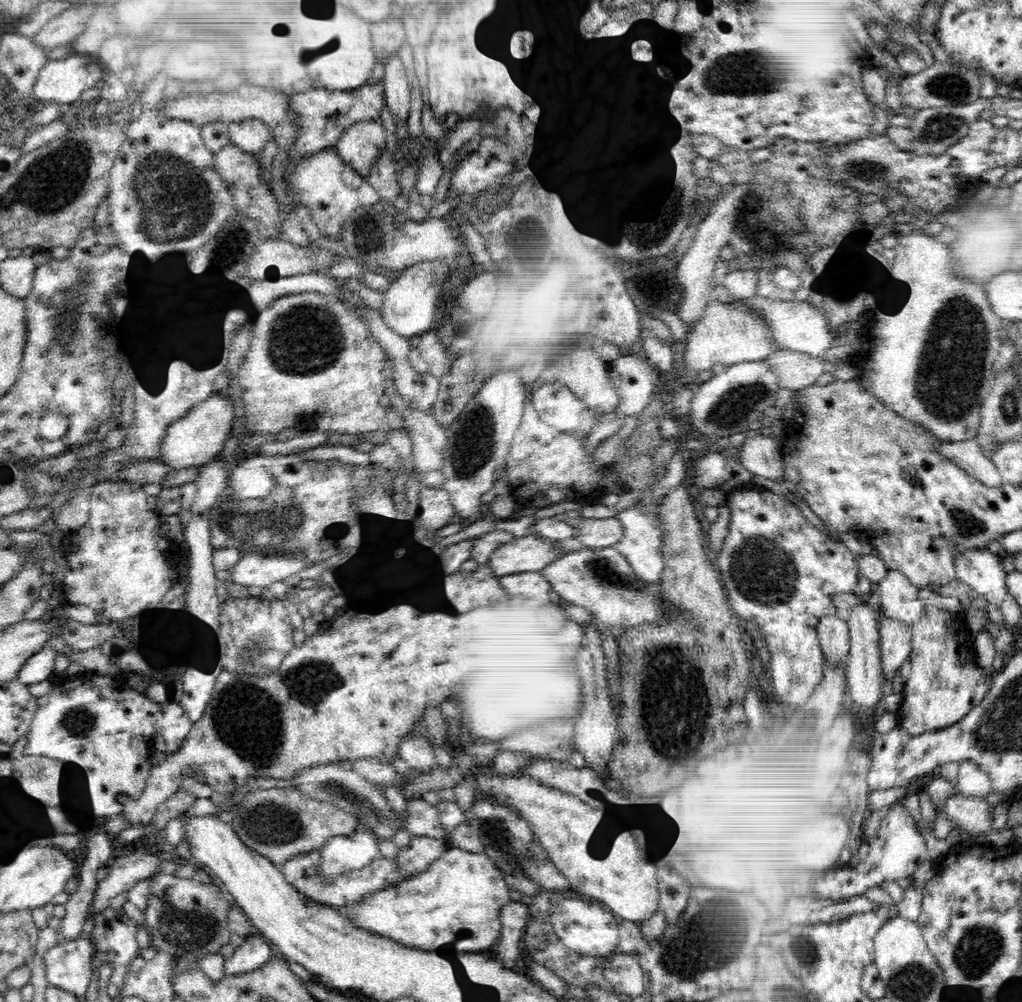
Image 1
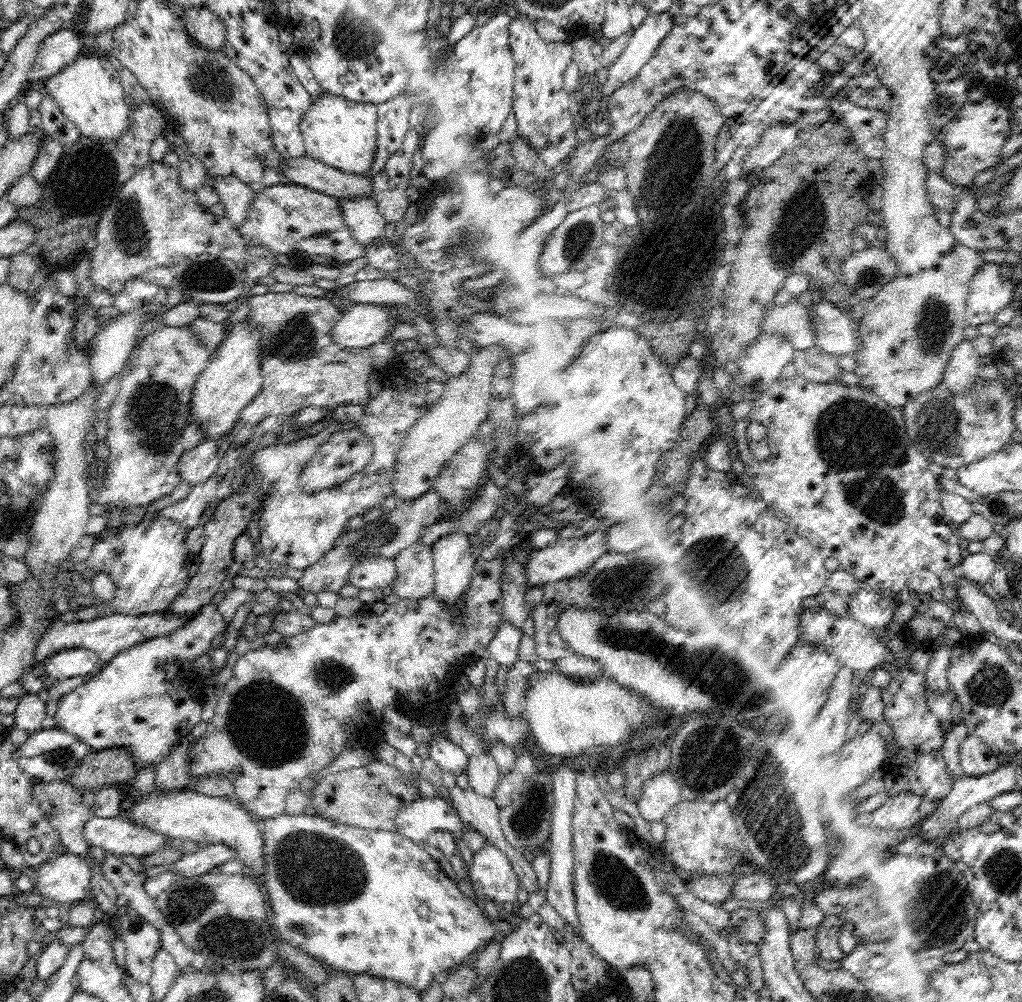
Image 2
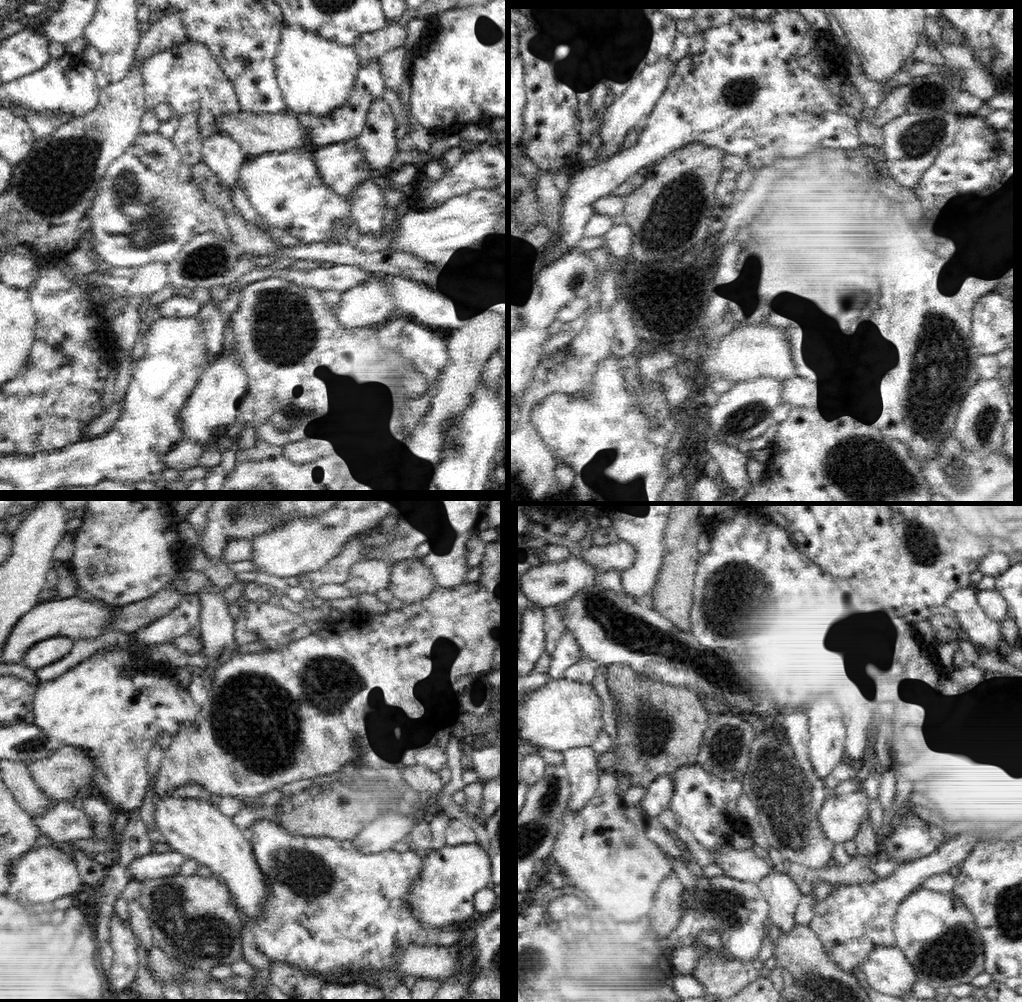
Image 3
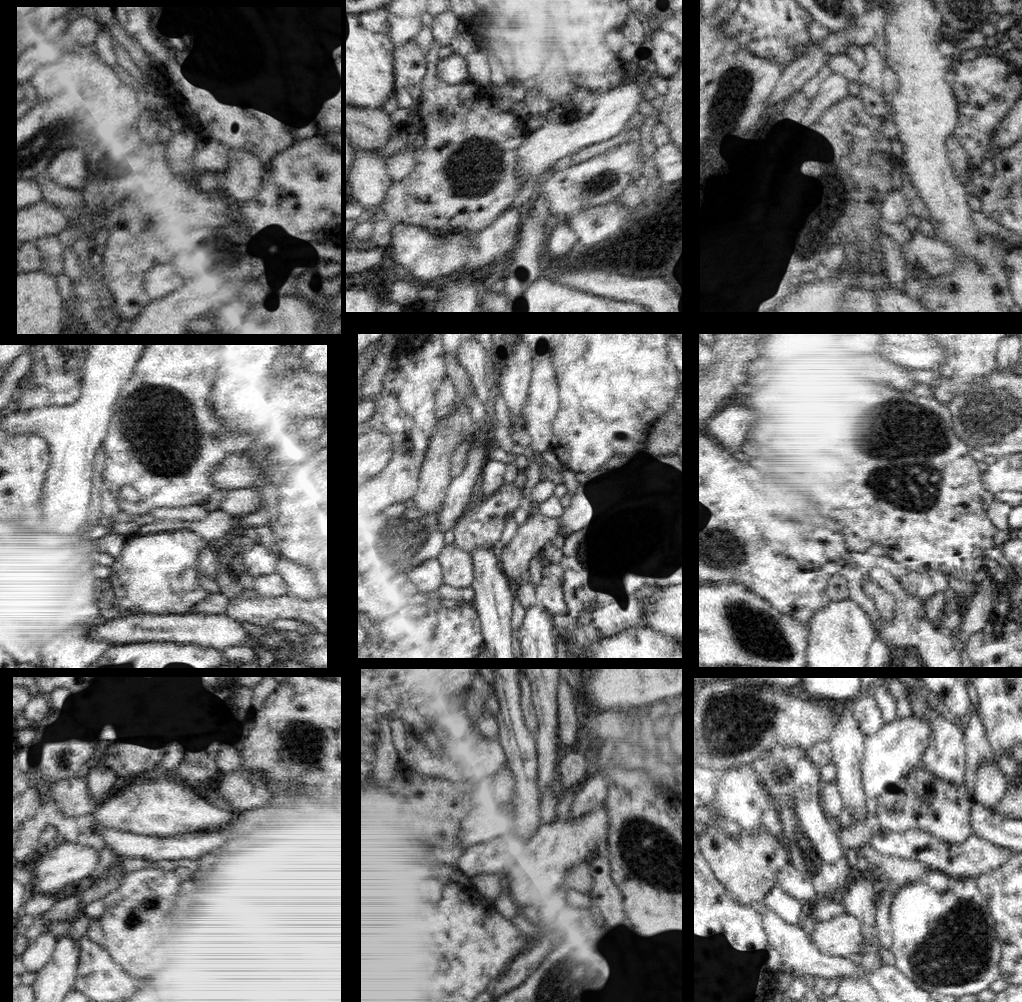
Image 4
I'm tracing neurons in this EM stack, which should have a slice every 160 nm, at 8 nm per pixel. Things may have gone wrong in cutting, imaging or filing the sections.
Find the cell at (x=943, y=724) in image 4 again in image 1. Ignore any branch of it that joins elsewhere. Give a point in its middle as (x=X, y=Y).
(x=941, y=688)

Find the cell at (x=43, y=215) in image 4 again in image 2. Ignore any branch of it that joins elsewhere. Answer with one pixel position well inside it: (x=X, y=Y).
(x=16, y=236)

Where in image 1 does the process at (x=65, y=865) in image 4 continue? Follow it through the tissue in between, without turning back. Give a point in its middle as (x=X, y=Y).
(x=28, y=879)

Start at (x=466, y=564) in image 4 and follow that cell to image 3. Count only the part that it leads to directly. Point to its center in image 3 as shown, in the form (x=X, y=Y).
(x=411, y=582)

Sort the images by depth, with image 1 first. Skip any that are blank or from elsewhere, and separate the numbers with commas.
1, 3, 2, 4

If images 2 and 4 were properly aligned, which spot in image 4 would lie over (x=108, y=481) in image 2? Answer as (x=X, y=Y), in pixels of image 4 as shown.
(x=111, y=489)

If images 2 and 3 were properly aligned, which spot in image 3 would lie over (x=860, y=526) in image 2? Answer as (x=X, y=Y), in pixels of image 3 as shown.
(x=883, y=555)

